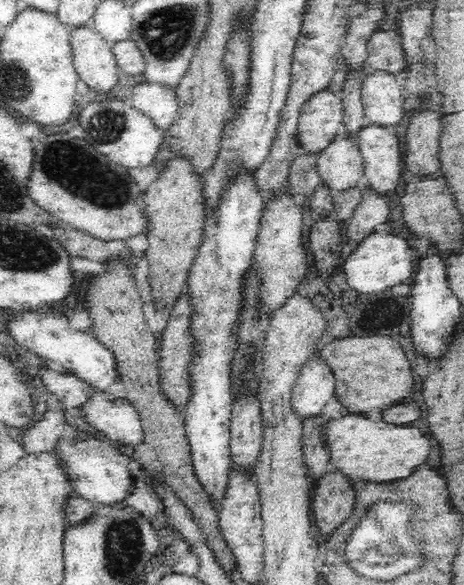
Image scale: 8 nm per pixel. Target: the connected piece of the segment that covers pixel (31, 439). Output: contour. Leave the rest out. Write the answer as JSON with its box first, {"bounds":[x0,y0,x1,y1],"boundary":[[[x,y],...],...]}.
{"bounds":[23,407,68,453],"boundary":[[[47,407],[42,412],[41,418],[36,425],[27,429],[23,434],[24,451],[28,453],[41,453],[52,449],[59,438],[64,435],[64,427],[68,423],[64,418],[62,409]]]}

